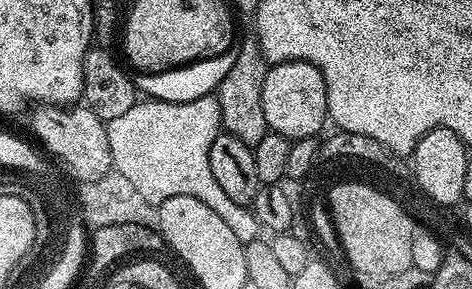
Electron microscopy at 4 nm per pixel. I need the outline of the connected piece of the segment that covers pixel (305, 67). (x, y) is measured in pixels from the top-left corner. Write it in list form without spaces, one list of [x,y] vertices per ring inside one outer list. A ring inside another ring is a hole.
[[[304,59],[268,66],[261,85],[261,109],[265,109],[268,132],[292,141],[318,136],[323,123],[328,122],[325,77]]]

